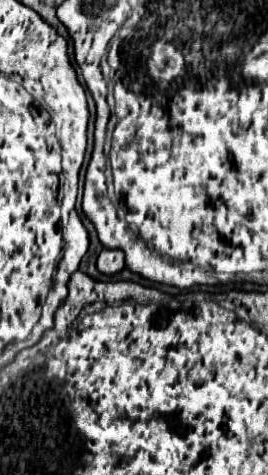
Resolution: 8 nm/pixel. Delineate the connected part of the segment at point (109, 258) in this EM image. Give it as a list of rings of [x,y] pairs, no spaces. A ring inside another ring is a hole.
[[[103,250],[97,258],[97,268],[99,272],[107,274],[107,276],[113,276],[117,272],[121,272],[125,268],[125,258],[123,258],[123,252],[117,252],[117,250]]]

